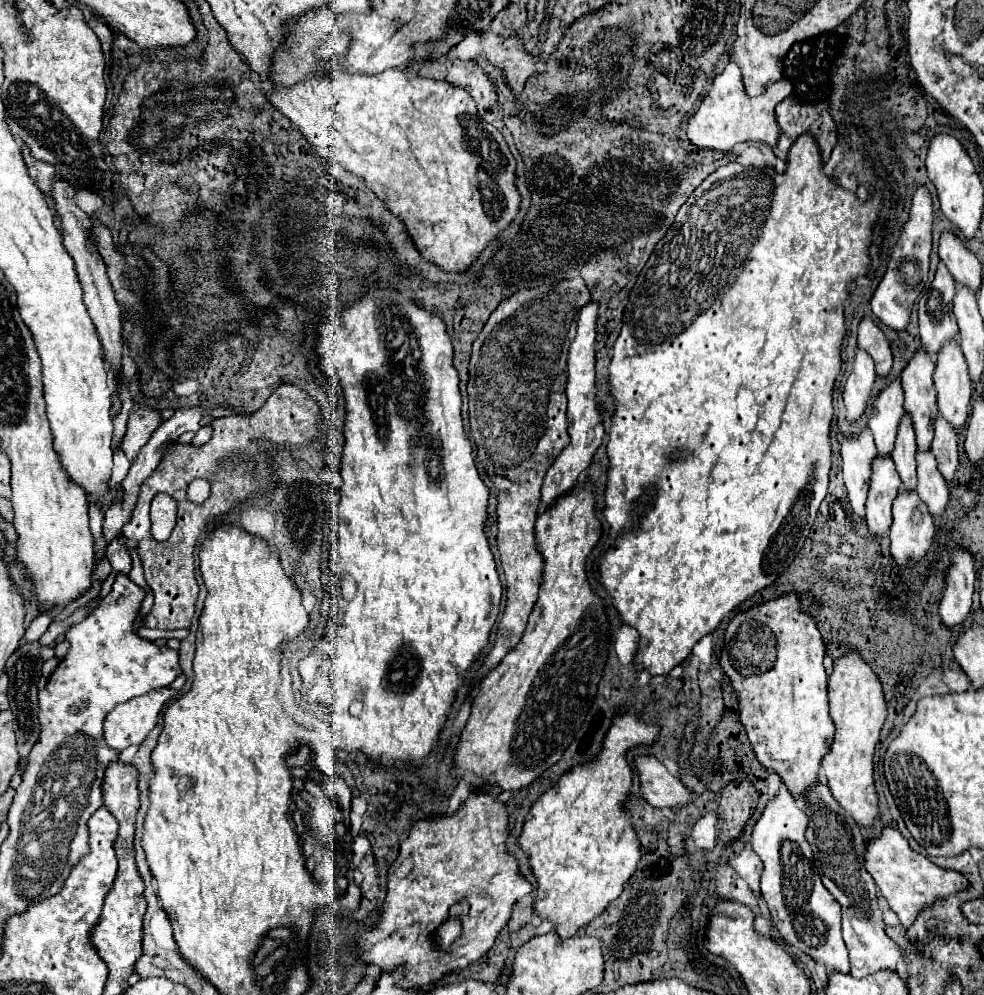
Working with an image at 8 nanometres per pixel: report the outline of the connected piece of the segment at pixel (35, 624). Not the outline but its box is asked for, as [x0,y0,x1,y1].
[20,613,54,645]

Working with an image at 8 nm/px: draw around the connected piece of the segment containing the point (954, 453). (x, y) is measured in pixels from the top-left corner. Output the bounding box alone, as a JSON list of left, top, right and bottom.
[930,413,958,483]

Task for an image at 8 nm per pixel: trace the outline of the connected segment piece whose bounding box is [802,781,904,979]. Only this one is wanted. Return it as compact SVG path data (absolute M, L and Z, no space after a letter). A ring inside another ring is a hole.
M818 781L808 793L802 797L808 809L810 825L806 829L808 843L812 845L812 855L816 861L816 869L824 887L834 895L834 899L842 905L842 931L844 943L850 953L850 975L860 979L868 973L876 973L880 969L896 969L898 959L904 957L902 949L886 935L882 911L878 909L876 885L868 871L864 869L864 857L856 849L854 837L860 835L862 827L840 809L838 801L832 797L826 783Z

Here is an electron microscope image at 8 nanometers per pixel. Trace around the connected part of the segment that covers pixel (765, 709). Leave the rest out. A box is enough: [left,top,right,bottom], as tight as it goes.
[720,593,834,797]

